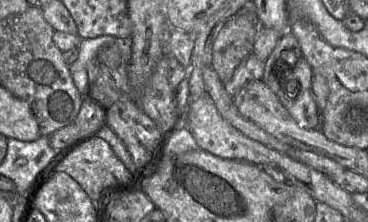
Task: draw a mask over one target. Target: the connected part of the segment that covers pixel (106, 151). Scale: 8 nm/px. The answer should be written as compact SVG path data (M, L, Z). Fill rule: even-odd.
M96 135L73 146L56 165L55 170L65 172L76 180L93 202L106 187L119 182L127 182L132 177L132 173L116 156L111 145Z

